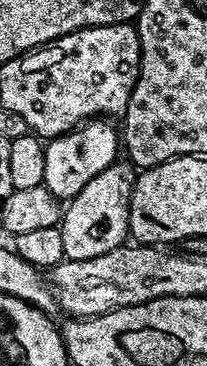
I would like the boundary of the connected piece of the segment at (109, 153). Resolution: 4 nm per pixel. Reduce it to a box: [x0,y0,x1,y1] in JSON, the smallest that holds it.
[42,118,121,201]

